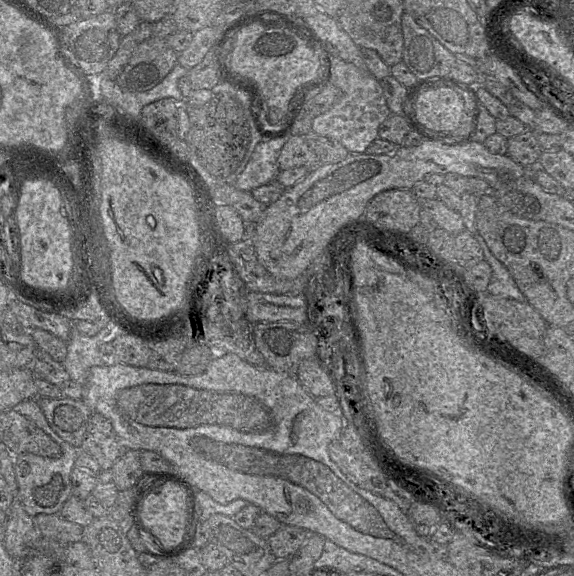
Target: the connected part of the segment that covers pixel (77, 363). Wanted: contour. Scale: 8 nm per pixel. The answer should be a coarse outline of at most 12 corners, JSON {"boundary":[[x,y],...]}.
{"boundary":[[73,323],[62,362],[71,380],[84,385],[92,367],[120,363],[104,355],[109,326],[94,336]]}

